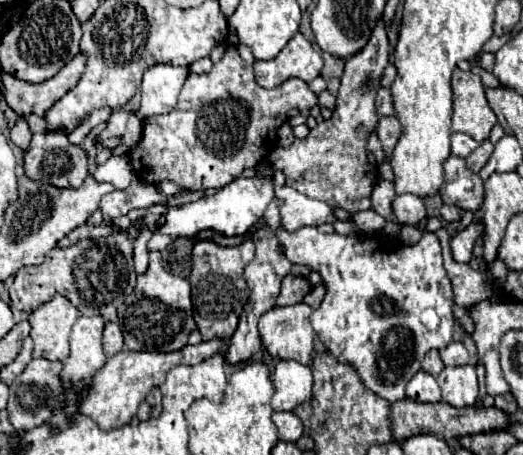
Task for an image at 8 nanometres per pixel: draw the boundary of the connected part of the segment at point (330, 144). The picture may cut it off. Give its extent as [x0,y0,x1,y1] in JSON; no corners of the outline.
[269,20,389,212]

